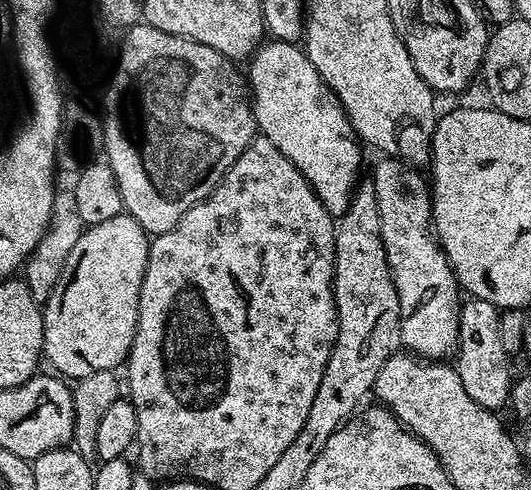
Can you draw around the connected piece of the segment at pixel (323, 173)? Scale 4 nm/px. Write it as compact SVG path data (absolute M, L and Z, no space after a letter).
M268 40L259 46L250 58L251 77L249 73L249 96L251 99L251 108L255 111L255 124L258 132L262 136L269 139L269 143L273 143L273 147L277 147L277 151L281 151L281 155L285 155L285 159L289 159L289 163L293 163L293 167L297 167L297 171L301 171L301 175L305 175L305 179L311 185L311 189L317 195L317 199L321 199L321 203L333 215L342 215L347 210L347 204L351 202L351 195L355 192L357 182L360 180L359 164L363 161L364 150L361 148L361 142L355 136L353 127L349 123L347 113L343 110L343 104L337 99L337 95L323 82L321 75L317 75L317 71L313 67L313 63L309 63L306 52L298 44L289 41Z

